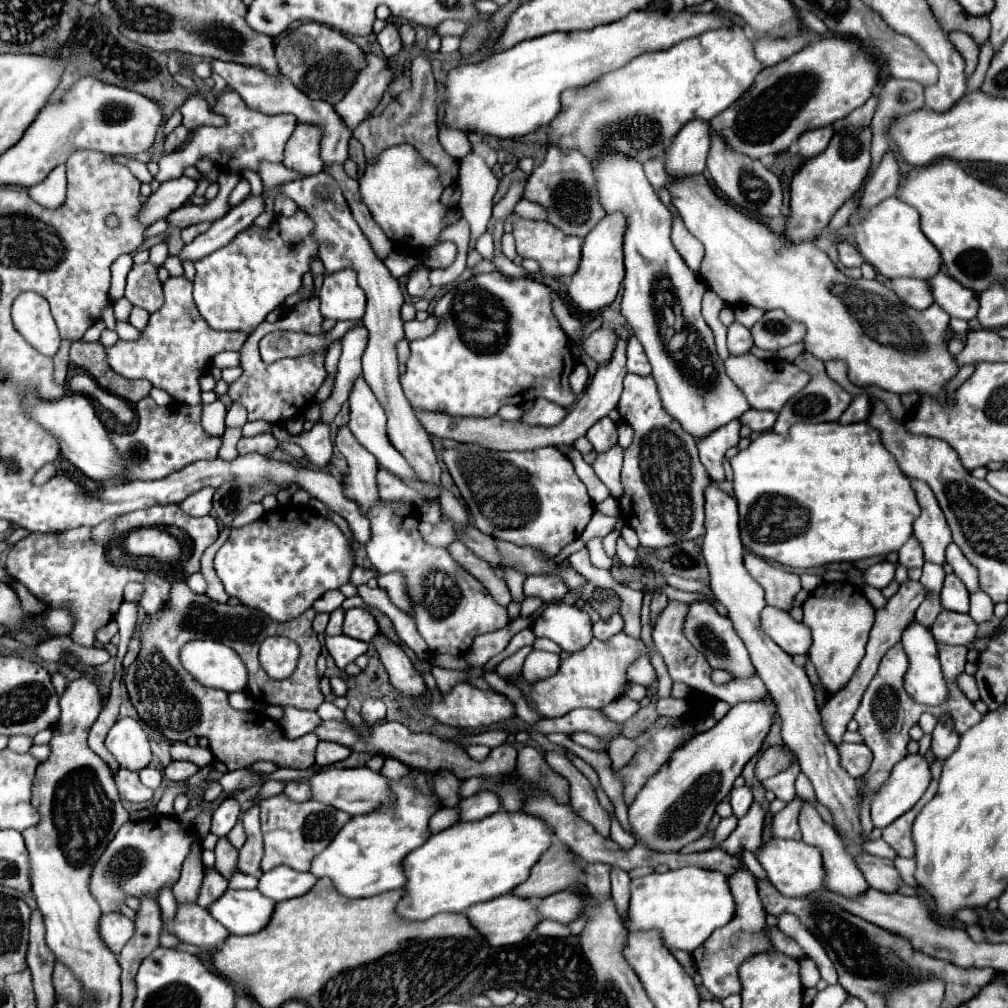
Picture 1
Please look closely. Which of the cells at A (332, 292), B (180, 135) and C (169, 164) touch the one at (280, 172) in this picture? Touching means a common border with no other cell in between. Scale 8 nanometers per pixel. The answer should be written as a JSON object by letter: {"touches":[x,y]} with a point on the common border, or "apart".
{"A":"apart","B":"apart","C":{"touches":[266,161]}}

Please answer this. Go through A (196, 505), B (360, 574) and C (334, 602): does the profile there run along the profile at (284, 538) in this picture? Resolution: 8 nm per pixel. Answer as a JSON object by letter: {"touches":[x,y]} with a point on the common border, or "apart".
{"A":"apart","B":{"touches":[350,573]},"C":{"touches":[322,595]}}

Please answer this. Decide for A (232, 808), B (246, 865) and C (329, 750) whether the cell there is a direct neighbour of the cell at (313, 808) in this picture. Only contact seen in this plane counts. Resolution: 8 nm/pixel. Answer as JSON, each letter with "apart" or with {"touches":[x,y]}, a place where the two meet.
{"A":"apart","B":{"touches":[262,837]},"C":"apart"}

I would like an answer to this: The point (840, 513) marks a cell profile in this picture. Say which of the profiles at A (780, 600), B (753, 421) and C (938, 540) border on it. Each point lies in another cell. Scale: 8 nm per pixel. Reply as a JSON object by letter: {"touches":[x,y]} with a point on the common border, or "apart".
{"A":{"touches":[771,561]},"B":{"touches":[762,431]},"C":{"touches":[916,501]}}

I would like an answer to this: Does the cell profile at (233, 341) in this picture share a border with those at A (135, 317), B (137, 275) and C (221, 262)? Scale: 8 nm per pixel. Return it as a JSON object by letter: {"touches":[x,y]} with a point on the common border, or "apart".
{"A":{"touches":[146,322]},"B":{"touches":[163,299]},"C":{"touches":[203,317]}}

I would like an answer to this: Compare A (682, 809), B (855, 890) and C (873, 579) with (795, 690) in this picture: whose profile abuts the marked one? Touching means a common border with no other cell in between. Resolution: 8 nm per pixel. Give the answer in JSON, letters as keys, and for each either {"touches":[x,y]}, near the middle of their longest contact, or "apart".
{"A":{"touches":[774,702]},"B":{"touches":[845,844]},"C":"apart"}

